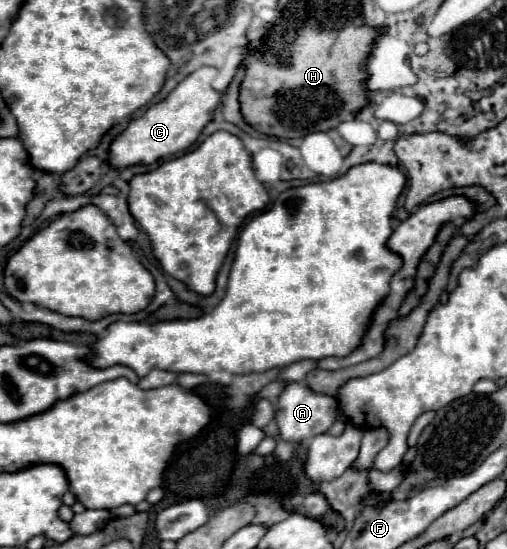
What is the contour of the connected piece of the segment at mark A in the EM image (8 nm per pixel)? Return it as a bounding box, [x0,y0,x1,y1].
[276,381,338,441]

